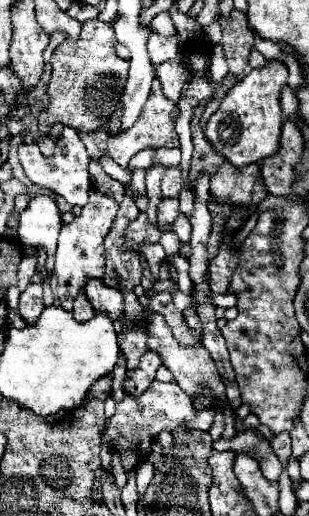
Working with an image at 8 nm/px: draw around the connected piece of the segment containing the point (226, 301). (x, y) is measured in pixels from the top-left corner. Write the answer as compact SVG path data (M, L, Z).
M227 293L227 295L211 295L211 303L217 307L235 307L237 305L237 295L235 293Z

